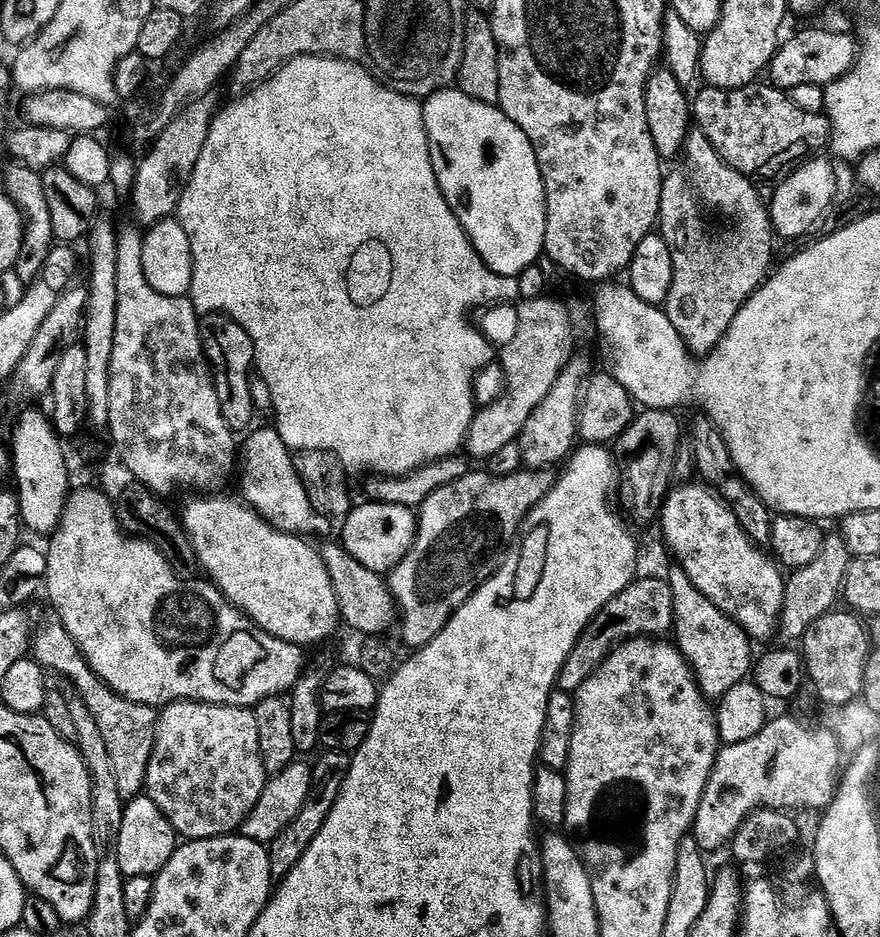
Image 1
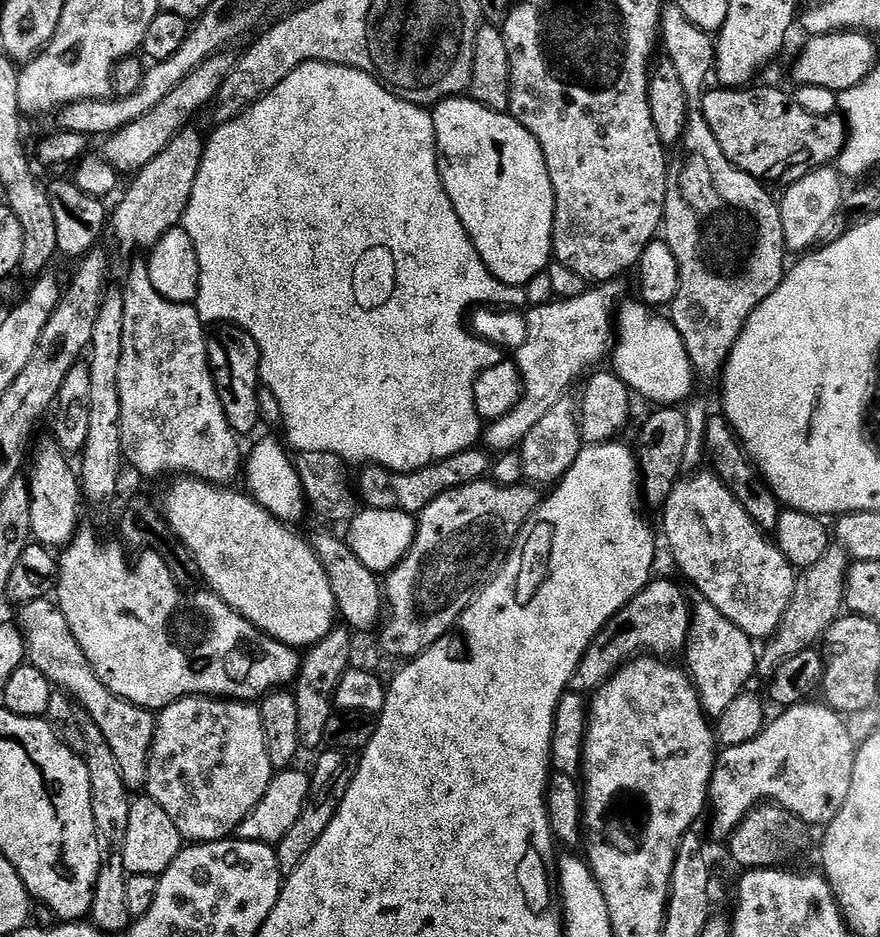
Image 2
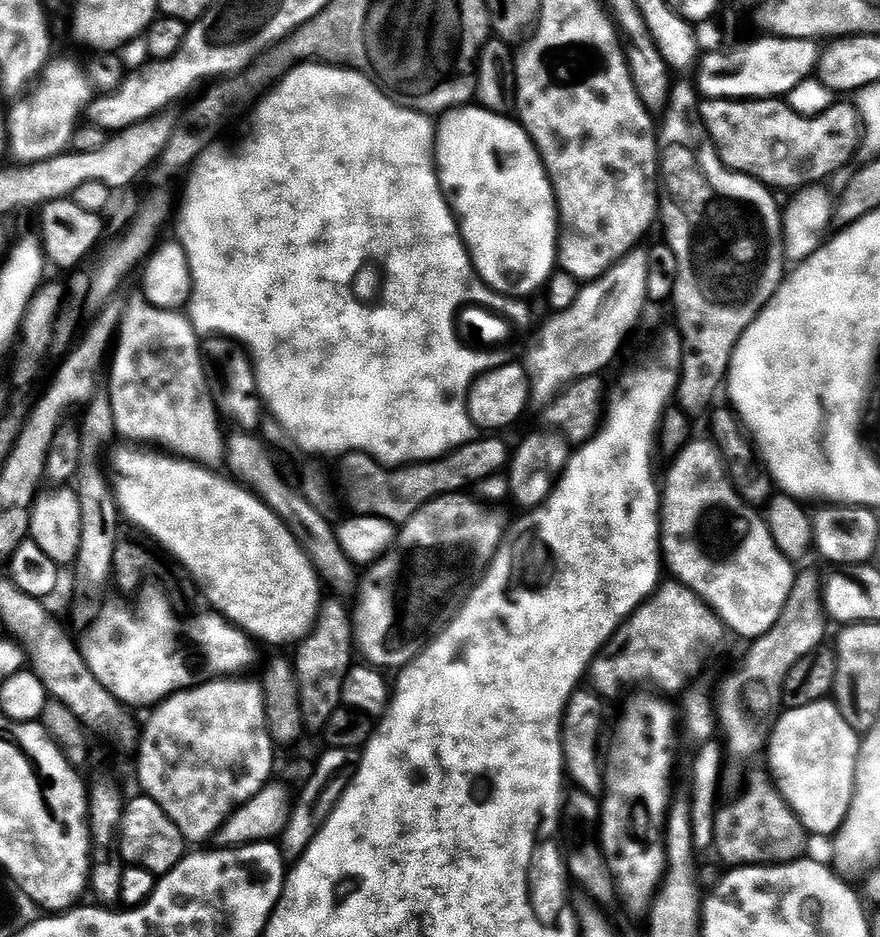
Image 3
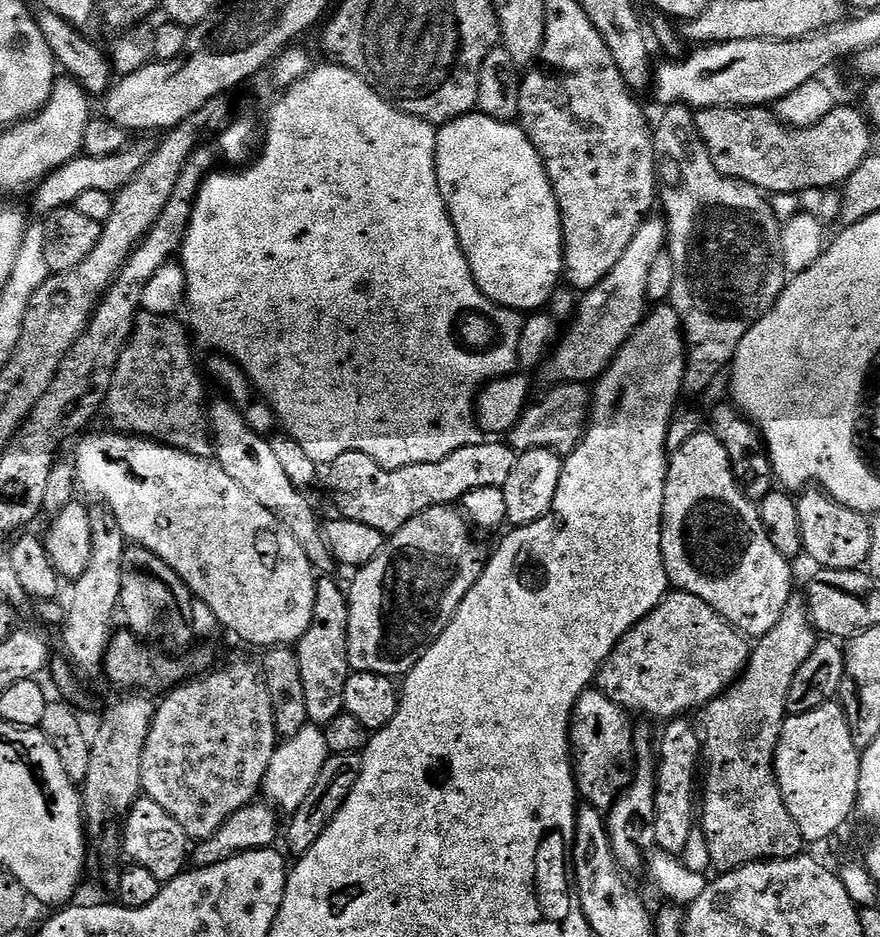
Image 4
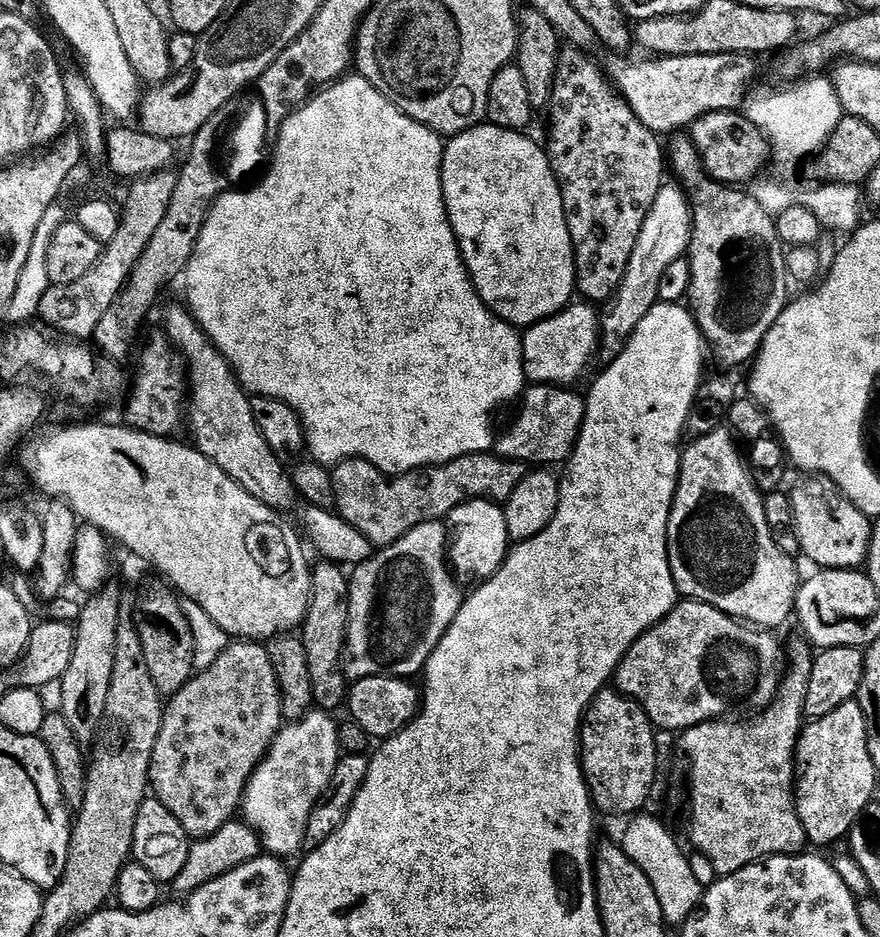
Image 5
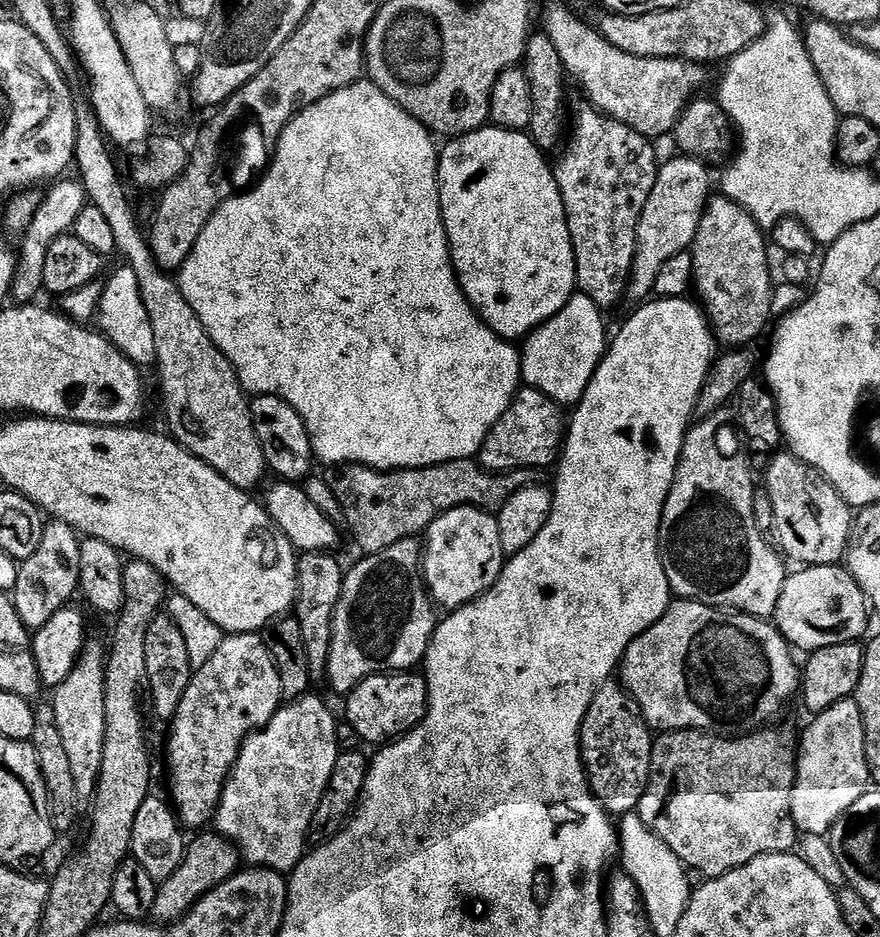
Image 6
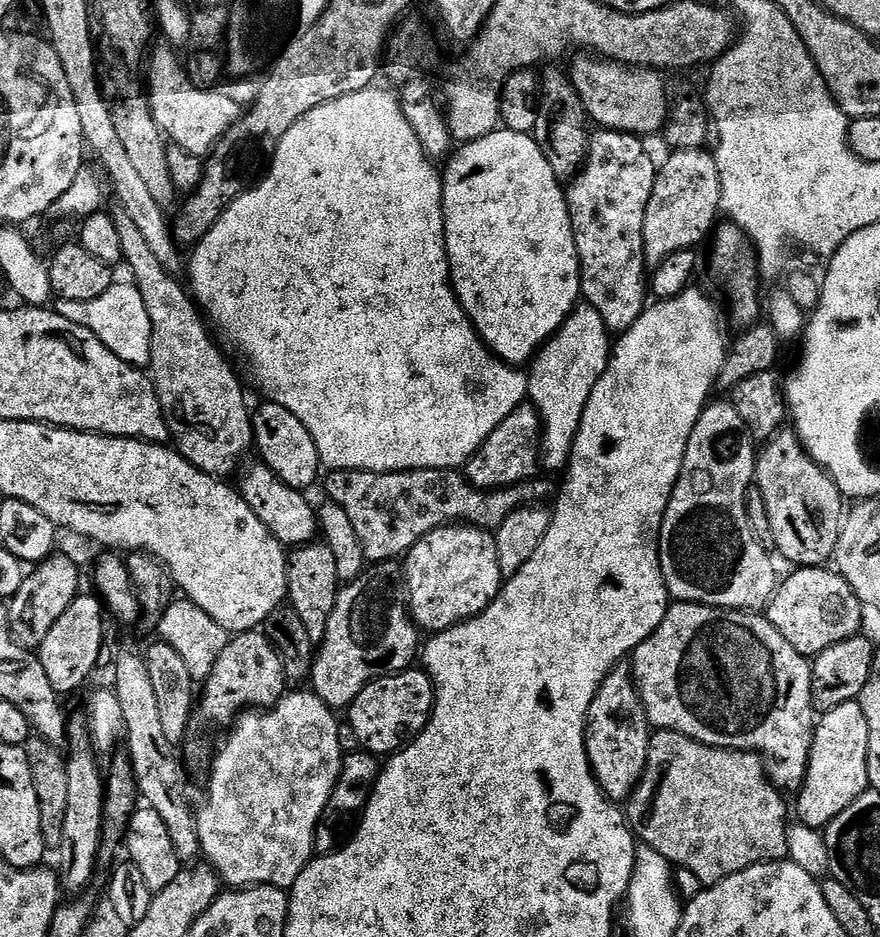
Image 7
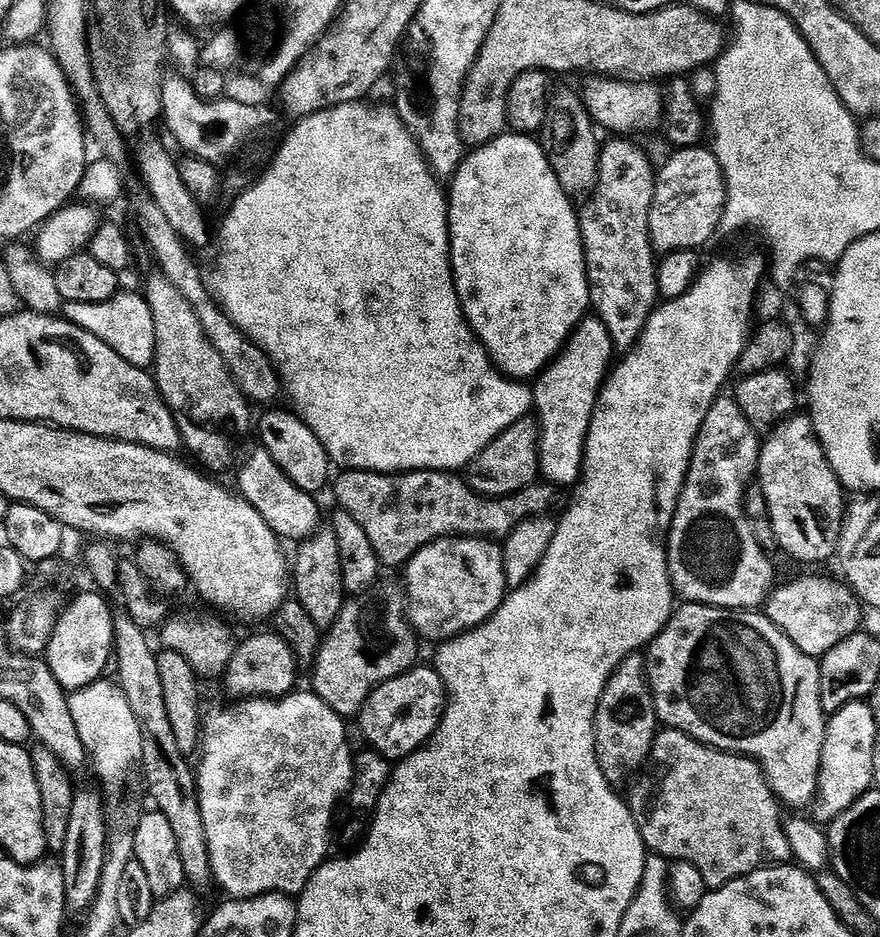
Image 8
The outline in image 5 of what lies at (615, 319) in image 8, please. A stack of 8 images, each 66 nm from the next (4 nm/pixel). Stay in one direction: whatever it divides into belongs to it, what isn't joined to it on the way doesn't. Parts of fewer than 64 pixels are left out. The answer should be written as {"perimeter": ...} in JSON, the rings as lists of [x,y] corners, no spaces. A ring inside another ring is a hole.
{"perimeter":[[[568,46],[568,49],[565,47],[556,62],[556,77],[552,83],[552,97],[548,100],[546,109],[546,115],[548,115],[548,144],[546,143],[546,151],[548,153],[548,161],[552,164],[552,172],[556,175],[556,180],[560,184],[566,222],[568,223],[570,238],[572,239],[572,249],[576,255],[576,292],[585,301],[597,302],[596,300],[601,300],[602,302],[615,291],[621,277],[624,276],[624,267],[628,265],[630,254],[638,240],[638,234],[642,230],[642,222],[658,194],[662,181],[665,179],[666,152],[662,144],[656,141],[659,140],[657,133],[651,132],[646,126],[642,126],[642,122],[638,120],[634,110],[630,110],[627,102],[620,97],[619,92],[606,79],[605,71],[601,68],[601,65],[599,68],[584,52],[587,51],[581,50],[576,46]]]}

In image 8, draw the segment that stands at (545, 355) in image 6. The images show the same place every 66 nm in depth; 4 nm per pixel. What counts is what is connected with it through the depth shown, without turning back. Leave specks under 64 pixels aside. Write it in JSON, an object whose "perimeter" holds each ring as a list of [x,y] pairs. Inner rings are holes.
{"perimeter":[[[595,316],[584,318],[572,333],[561,353],[537,377],[533,385],[533,409],[537,424],[539,475],[547,482],[563,488],[575,485],[580,478],[584,463],[585,438],[588,436],[589,423],[599,404],[600,389],[604,386],[612,361],[614,349],[606,326]]]}

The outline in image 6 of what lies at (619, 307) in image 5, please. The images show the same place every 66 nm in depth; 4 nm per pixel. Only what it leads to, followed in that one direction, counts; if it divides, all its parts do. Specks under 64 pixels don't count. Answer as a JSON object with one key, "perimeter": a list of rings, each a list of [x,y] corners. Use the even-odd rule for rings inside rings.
{"perimeter":[[[683,154],[677,157],[677,160],[668,160],[665,164],[663,161],[659,165],[654,190],[650,190],[650,198],[638,222],[636,257],[632,263],[632,275],[628,277],[627,291],[627,295],[633,296],[636,302],[647,301],[653,295],[658,270],[662,270],[669,258],[691,249],[704,209],[708,207],[712,184],[714,188],[714,180],[708,177],[709,165],[705,161]]]}

